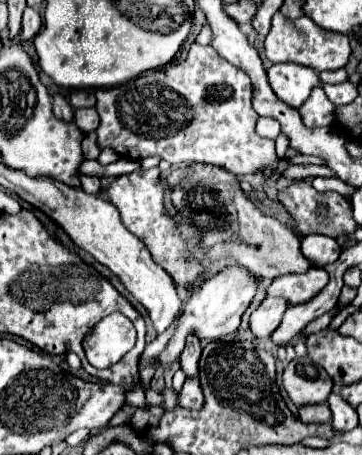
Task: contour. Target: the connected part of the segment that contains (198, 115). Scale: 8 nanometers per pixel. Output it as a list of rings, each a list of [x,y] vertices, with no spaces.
[[[192,43],[188,57],[172,65],[166,71],[150,71],[134,79],[132,83],[124,83],[120,87],[112,87],[108,91],[96,91],[96,111],[100,115],[100,127],[96,129],[98,147],[100,149],[114,149],[120,157],[140,161],[150,155],[160,155],[164,161],[172,165],[192,165],[192,163],[214,163],[236,177],[252,175],[262,171],[270,165],[278,165],[282,157],[274,149],[272,139],[264,139],[256,133],[256,115],[252,107],[252,83],[246,71],[232,67],[226,59],[220,59],[216,51],[206,45]]]

